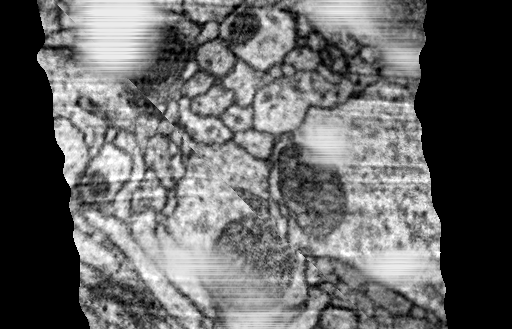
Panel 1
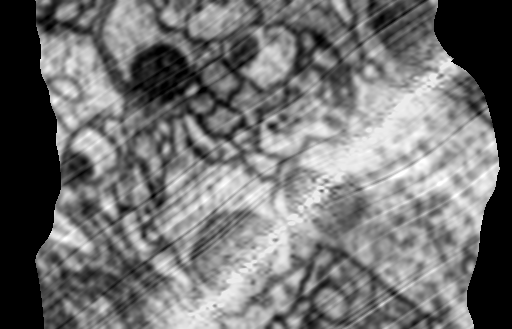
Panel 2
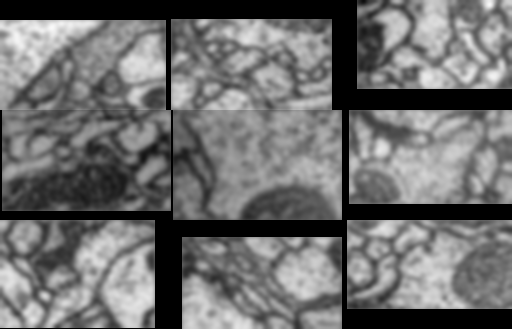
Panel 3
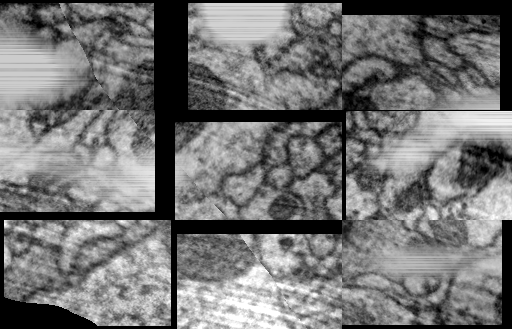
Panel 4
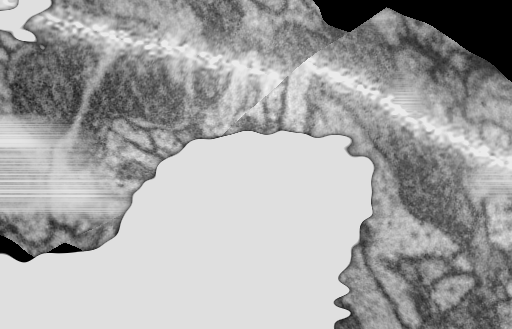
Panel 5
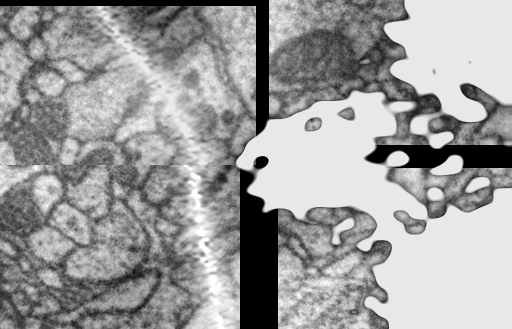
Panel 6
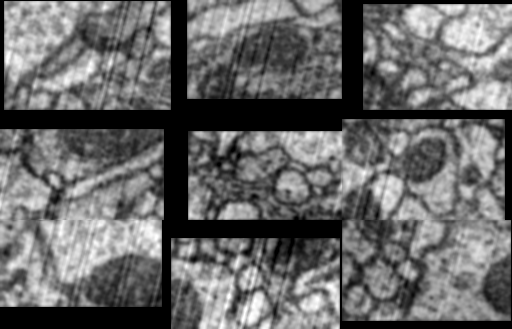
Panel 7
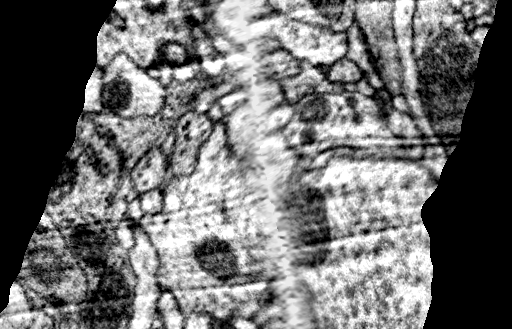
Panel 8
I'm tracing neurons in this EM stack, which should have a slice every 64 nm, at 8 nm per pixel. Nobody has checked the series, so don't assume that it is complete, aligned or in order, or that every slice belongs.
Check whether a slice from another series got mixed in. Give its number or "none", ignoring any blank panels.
5

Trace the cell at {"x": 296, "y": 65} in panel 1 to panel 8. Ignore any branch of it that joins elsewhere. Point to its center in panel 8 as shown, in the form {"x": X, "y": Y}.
{"x": 345, "y": 70}

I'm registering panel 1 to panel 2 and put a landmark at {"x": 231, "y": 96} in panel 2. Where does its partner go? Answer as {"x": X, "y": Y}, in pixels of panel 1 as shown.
{"x": 226, "y": 76}

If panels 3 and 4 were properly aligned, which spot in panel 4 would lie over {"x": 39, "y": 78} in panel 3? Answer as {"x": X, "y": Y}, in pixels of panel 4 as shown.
{"x": 97, "y": 262}

